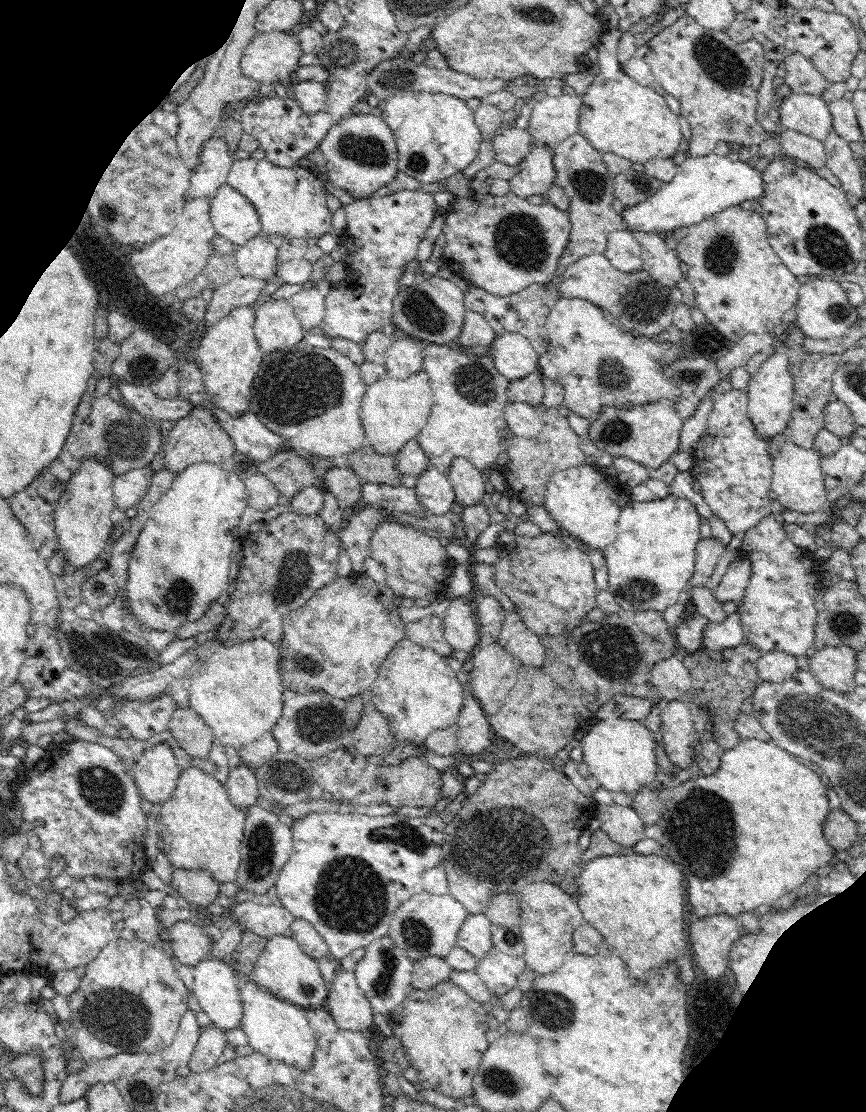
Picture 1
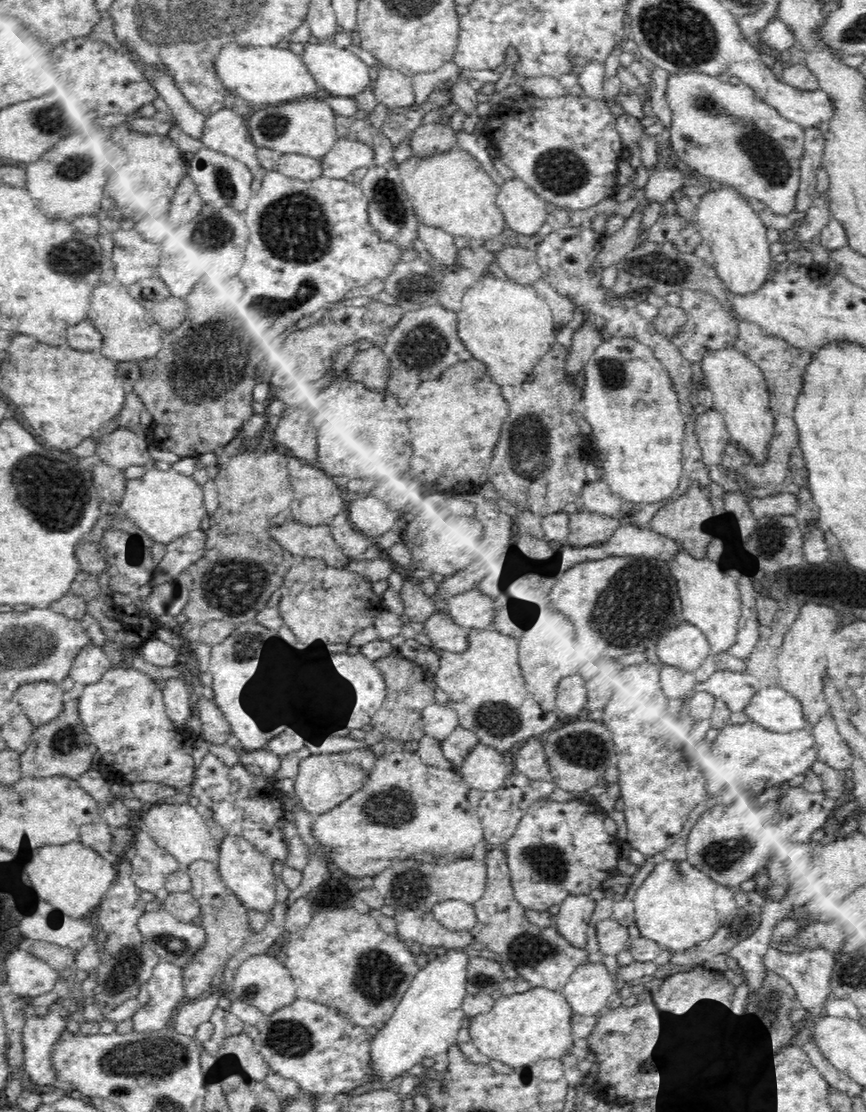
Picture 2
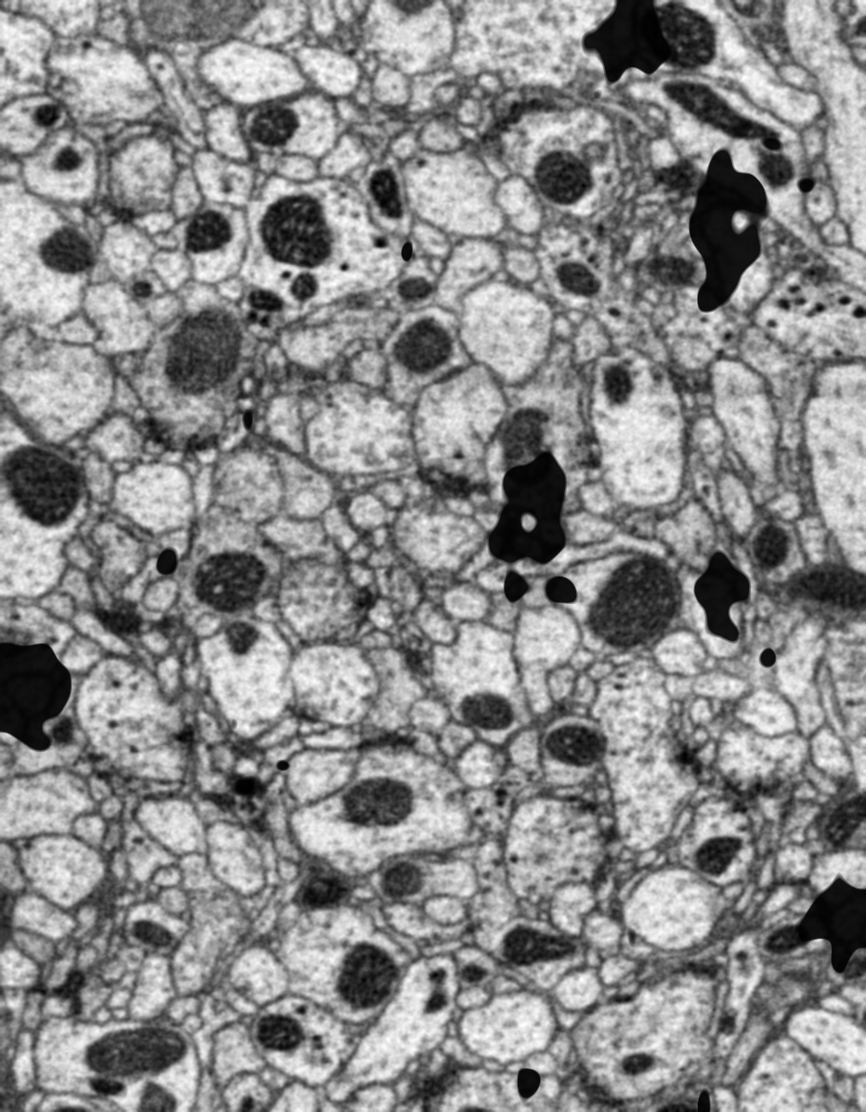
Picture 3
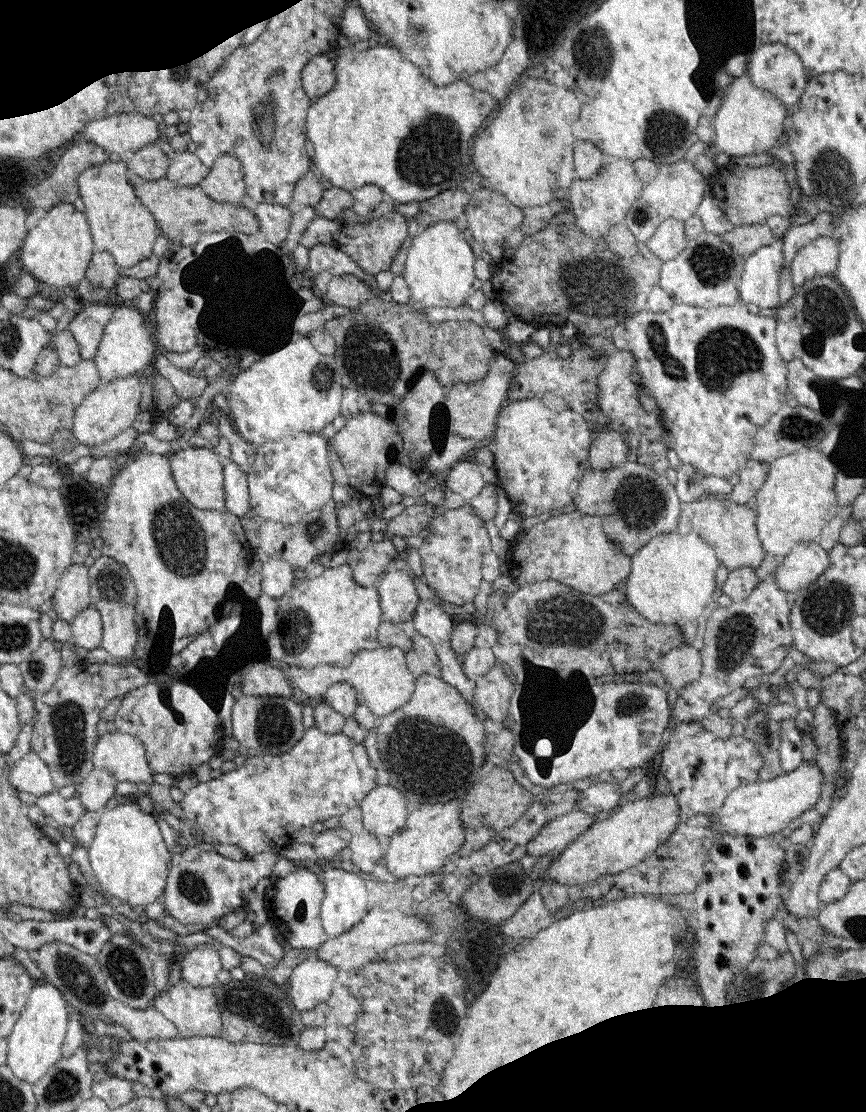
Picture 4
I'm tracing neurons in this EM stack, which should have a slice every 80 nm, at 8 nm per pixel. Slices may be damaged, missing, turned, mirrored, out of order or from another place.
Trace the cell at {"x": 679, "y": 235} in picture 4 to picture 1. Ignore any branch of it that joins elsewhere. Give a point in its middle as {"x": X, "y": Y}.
{"x": 474, "y": 937}

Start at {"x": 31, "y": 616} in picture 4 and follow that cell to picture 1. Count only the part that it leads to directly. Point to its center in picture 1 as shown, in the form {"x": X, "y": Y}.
{"x": 705, "y": 185}

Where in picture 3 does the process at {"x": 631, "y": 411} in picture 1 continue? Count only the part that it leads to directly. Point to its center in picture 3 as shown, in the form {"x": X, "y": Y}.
{"x": 311, "y": 774}

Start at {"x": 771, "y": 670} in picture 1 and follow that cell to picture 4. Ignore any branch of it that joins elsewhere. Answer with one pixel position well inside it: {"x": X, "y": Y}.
{"x": 274, "y": 219}

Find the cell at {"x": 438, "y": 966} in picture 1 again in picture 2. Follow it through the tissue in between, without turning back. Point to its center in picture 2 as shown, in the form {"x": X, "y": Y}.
{"x": 186, "y": 199}

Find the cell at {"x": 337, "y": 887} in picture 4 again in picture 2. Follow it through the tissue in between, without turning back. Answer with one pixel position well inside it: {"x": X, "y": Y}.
{"x": 774, "y": 711}

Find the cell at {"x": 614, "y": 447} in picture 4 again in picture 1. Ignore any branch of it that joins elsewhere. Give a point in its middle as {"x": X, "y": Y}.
{"x": 371, "y": 737}

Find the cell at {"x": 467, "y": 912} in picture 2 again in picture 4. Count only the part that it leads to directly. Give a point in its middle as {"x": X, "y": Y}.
{"x": 86, "y": 630}

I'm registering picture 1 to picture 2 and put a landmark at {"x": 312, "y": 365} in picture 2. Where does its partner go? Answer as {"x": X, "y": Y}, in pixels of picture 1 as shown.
{"x": 417, "y": 777}

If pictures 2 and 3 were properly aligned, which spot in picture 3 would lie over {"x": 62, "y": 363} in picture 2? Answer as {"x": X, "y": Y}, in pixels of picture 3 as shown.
{"x": 59, "y": 360}

